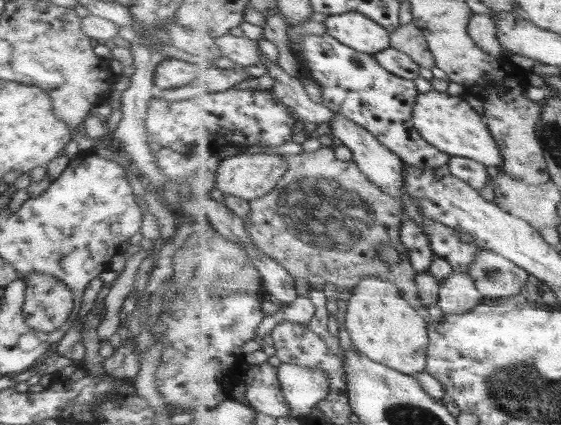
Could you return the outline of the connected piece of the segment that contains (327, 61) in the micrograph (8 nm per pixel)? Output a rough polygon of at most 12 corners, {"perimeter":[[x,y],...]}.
{"perimeter":[[307,34],[301,73],[325,106],[406,164],[451,164],[415,127],[423,93],[374,54]]}

